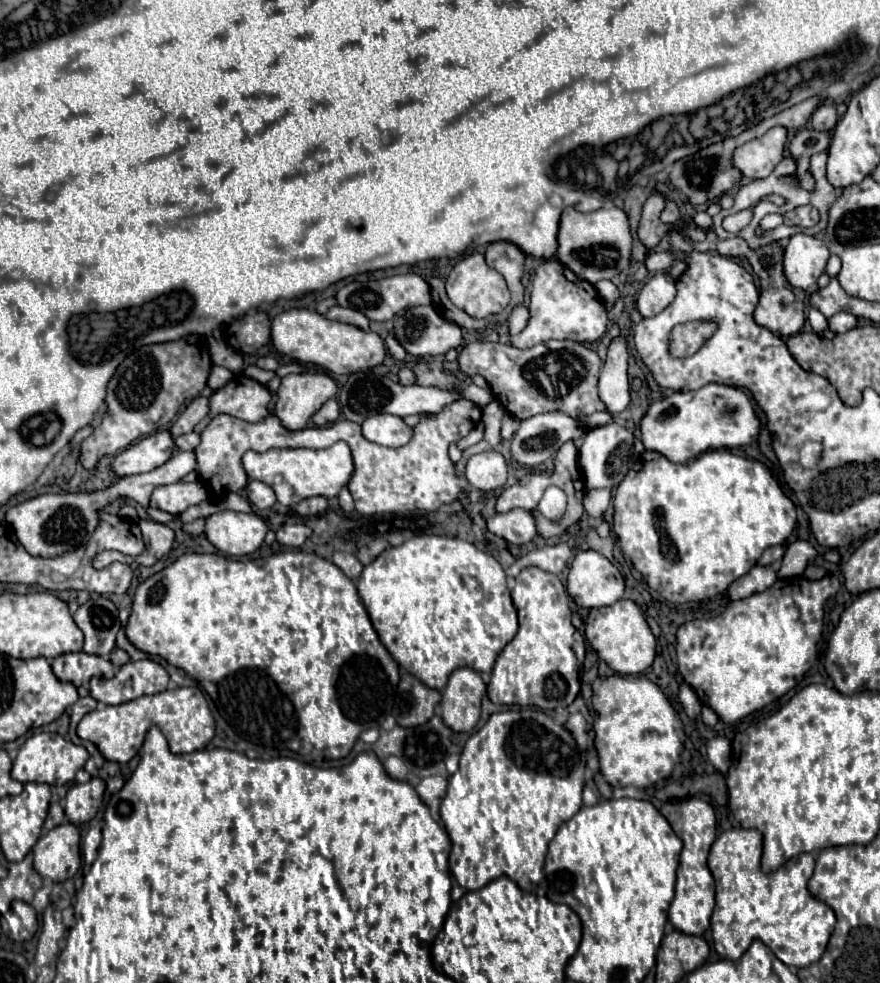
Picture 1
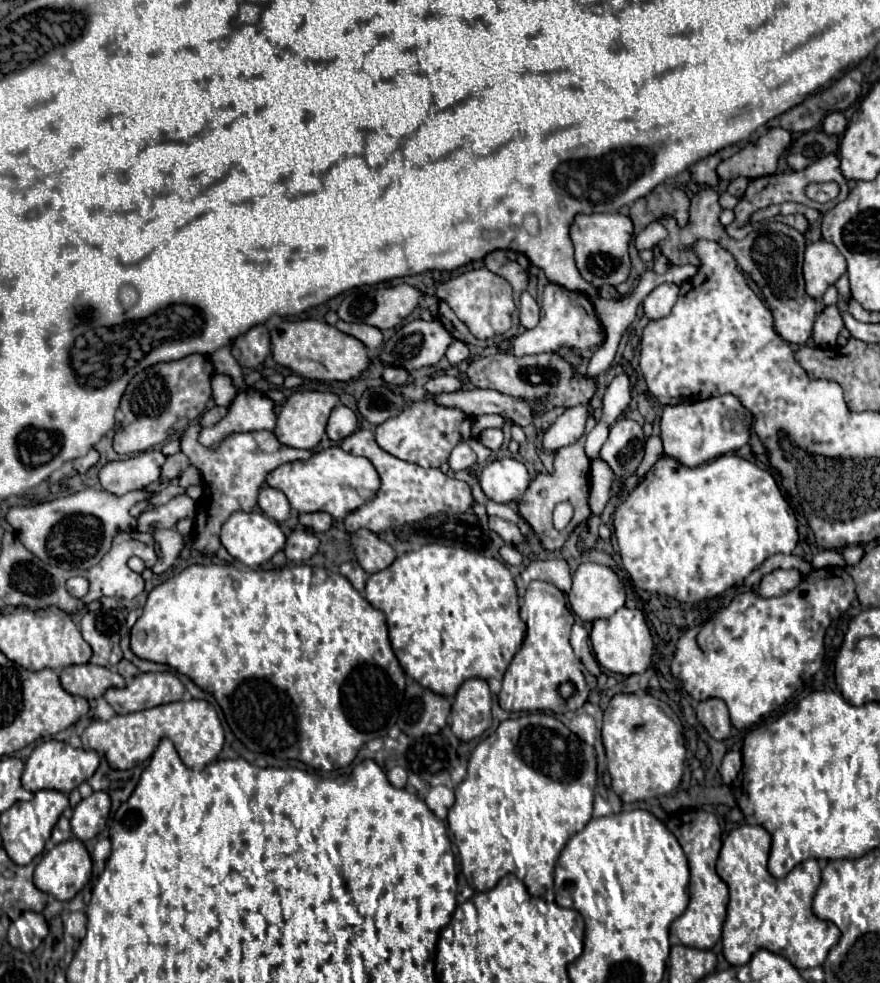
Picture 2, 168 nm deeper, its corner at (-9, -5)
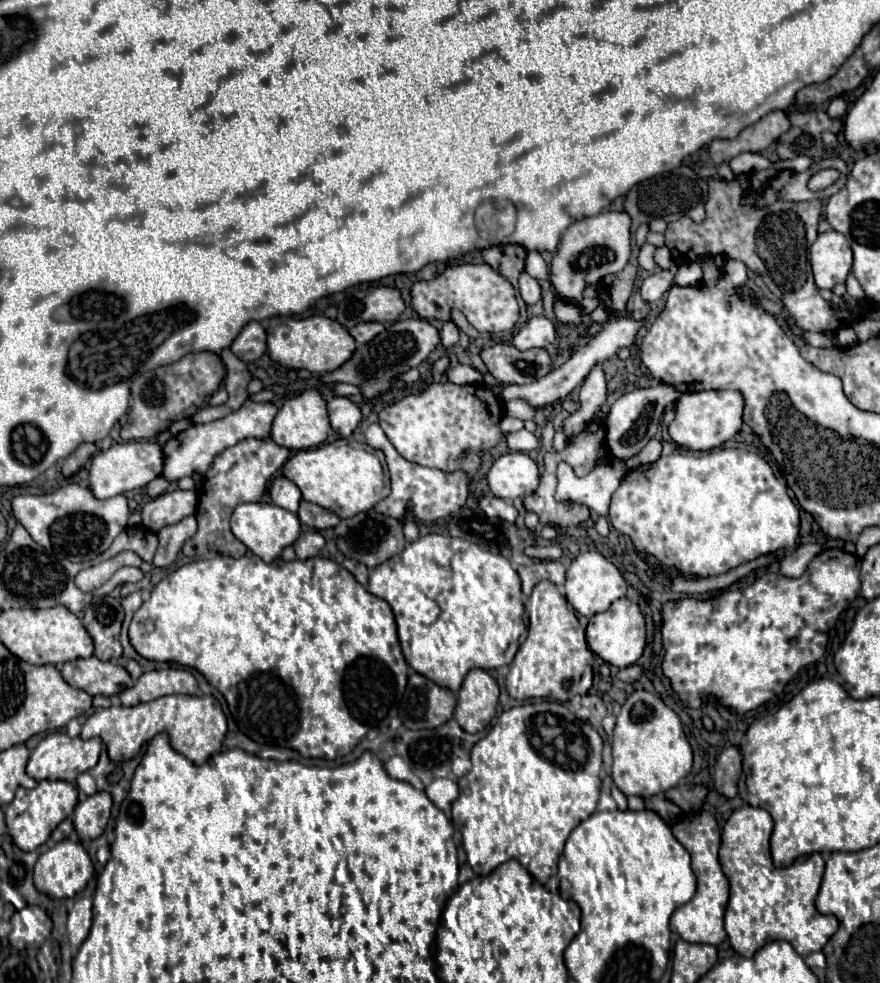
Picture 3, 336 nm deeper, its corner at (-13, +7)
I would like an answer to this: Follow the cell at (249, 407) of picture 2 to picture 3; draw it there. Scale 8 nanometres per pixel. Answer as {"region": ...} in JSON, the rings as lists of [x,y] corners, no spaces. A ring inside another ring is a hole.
{"region":[[[247,400],[235,414],[229,414],[229,416],[209,422],[209,424],[189,426],[187,430],[179,432],[177,436],[169,438],[167,444],[163,446],[163,472],[161,472],[161,476],[167,482],[177,482],[183,476],[193,476],[193,472],[199,472],[203,476],[207,472],[207,468],[211,468],[213,458],[219,452],[223,452],[225,448],[231,448],[247,438],[257,438],[257,440],[269,438],[271,422],[273,422],[275,414],[277,414],[277,408],[271,402],[259,404],[259,402]]]}

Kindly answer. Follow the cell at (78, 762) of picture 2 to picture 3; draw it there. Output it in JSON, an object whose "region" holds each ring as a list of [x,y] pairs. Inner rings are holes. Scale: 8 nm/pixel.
{"region":[[[53,732],[47,734],[37,748],[31,752],[31,758],[27,762],[27,774],[31,778],[39,780],[67,780],[67,782],[75,782],[75,778],[81,772],[87,772],[89,768],[93,768],[99,760],[99,752],[101,752],[101,740],[99,738],[91,738],[91,740],[81,740],[81,738],[69,738],[65,732]]]}

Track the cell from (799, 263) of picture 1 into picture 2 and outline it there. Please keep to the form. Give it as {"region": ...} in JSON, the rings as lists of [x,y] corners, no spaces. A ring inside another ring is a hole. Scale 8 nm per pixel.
{"region":[[[817,240],[805,248],[803,278],[805,278],[805,292],[809,296],[821,298],[827,286],[835,284],[837,278],[845,272],[847,272],[845,258],[833,244]]]}

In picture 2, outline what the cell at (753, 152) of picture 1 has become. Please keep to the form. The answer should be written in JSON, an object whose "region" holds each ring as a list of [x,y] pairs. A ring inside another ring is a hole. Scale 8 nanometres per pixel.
{"region":[[[783,128],[767,130],[757,142],[747,144],[741,152],[733,154],[729,160],[723,160],[717,168],[721,180],[743,178],[761,178],[771,176],[777,170],[781,154],[789,148],[791,134]]]}

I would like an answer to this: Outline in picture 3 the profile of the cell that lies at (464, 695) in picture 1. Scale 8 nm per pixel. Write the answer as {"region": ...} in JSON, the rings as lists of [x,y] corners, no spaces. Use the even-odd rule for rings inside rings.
{"region":[[[471,670],[471,672],[467,672],[465,682],[459,690],[459,716],[457,716],[457,708],[455,708],[455,720],[459,722],[459,726],[465,732],[481,732],[495,716],[497,700],[499,700],[497,682],[485,670]]]}

